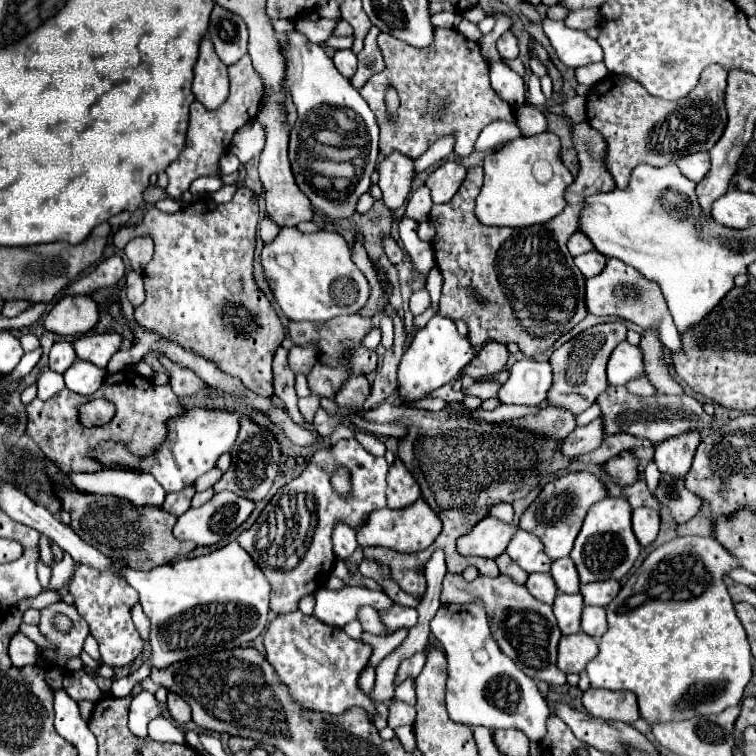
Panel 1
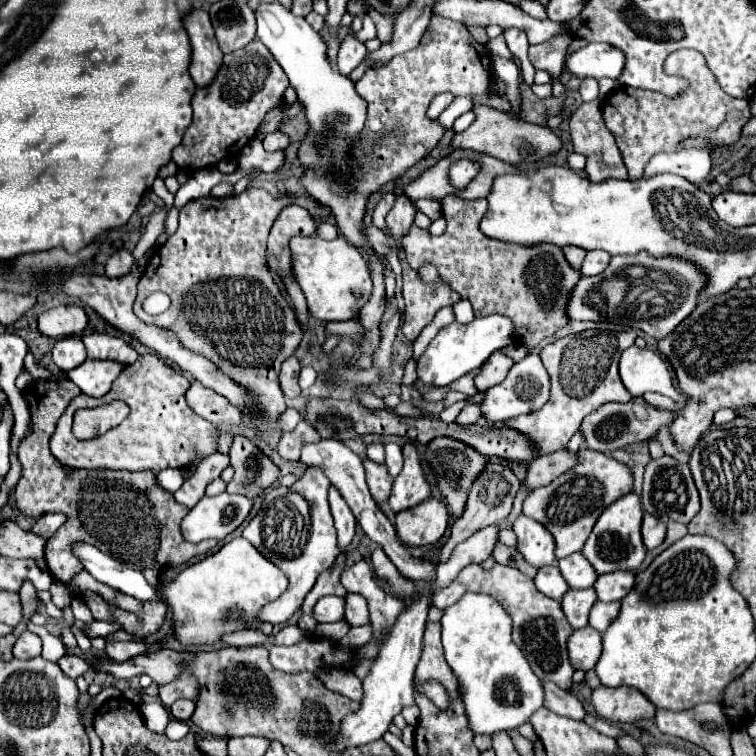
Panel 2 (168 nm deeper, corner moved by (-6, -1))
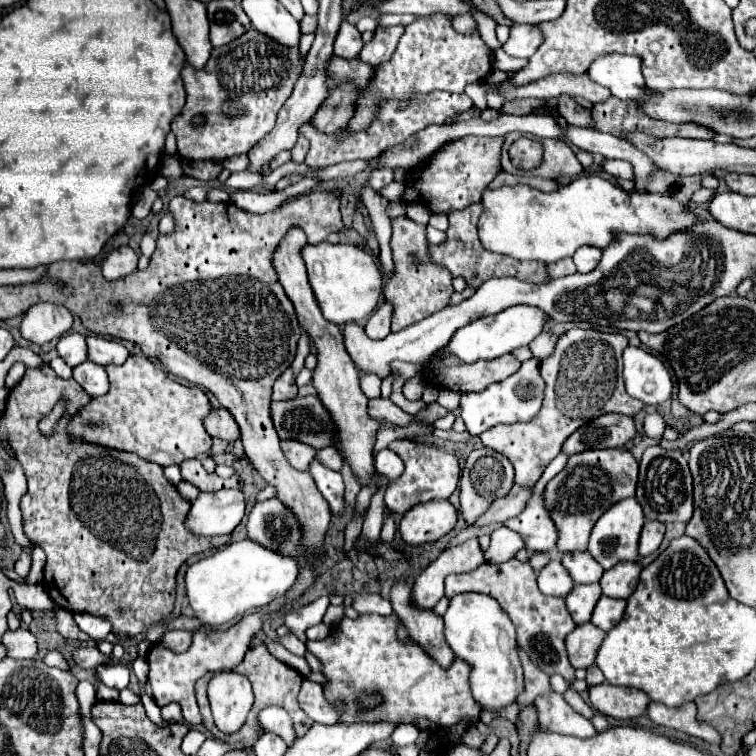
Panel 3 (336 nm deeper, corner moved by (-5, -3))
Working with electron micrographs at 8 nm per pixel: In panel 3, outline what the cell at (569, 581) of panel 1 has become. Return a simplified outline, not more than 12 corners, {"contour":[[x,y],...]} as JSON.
{"contour":[[588,551],[562,557],[576,585],[598,583],[602,567]]}

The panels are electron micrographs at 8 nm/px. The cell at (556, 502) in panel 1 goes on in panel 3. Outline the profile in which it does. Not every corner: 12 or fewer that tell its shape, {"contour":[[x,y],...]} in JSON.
{"contour":[[626,449],[576,453],[546,485],[558,551],[586,551],[598,517],[634,497]]}

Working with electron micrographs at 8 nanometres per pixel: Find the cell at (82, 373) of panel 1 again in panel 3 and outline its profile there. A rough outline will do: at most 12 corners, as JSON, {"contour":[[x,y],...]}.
{"contour":[[94,361],[74,367],[74,381],[92,397],[108,391],[108,373]]}

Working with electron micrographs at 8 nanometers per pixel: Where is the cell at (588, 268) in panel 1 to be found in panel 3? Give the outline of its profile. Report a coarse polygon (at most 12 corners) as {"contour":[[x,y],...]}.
{"contour":[[580,247],[574,253],[578,273],[590,273],[598,267],[602,251]]}

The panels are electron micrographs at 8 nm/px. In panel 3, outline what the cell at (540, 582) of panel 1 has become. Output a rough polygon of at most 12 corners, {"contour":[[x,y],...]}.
{"contour":[[560,561],[538,573],[544,595],[566,597],[574,587]]}

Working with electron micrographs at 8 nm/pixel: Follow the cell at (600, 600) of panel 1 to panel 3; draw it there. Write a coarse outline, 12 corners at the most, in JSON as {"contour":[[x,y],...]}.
{"contour":[[618,563],[604,571],[602,593],[628,599],[634,593],[642,567]]}

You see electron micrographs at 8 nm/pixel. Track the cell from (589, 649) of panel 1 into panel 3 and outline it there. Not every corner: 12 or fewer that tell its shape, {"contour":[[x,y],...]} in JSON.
{"contour":[[592,623],[578,625],[566,637],[574,669],[594,665],[604,631]]}

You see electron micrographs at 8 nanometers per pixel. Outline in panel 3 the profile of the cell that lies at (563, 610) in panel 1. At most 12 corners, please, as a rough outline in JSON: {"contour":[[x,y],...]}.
{"contour":[[574,585],[566,607],[576,625],[588,623],[602,591]]}

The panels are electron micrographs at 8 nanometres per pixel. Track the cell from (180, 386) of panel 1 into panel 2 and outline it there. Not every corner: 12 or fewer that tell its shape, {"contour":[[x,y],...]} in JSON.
{"contour":[[195,381],[187,403],[217,427],[237,427],[241,411]]}

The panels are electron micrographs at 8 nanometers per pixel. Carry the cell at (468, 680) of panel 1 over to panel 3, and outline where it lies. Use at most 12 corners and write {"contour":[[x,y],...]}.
{"contour":[[482,593],[450,599],[444,637],[498,713],[524,673],[514,623]]}

